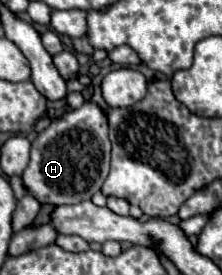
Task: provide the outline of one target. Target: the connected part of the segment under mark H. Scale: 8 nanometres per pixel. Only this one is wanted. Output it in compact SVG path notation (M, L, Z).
M85 102L81 108L53 120L51 126L50 122L49 117L44 116L35 125L36 132L43 132L33 140L31 160L21 176L23 186L41 204L59 206L91 200L109 176L111 142L107 134L107 116L97 104Z

